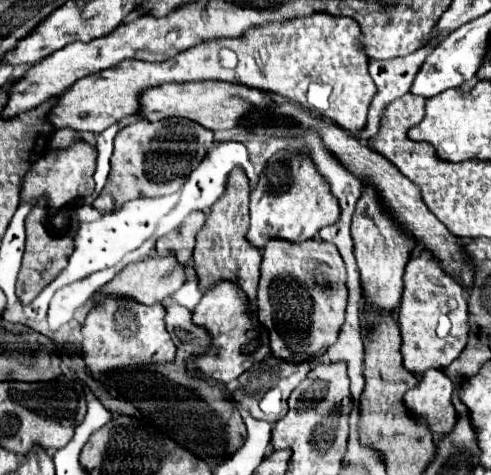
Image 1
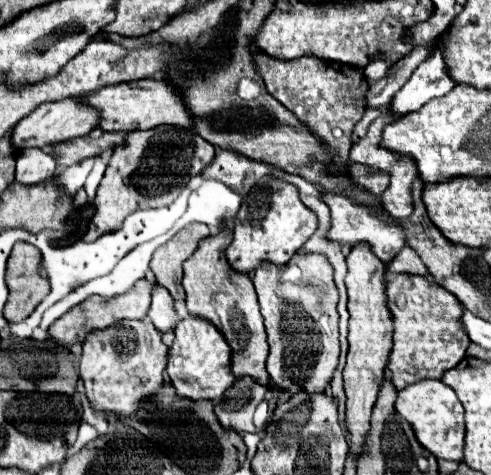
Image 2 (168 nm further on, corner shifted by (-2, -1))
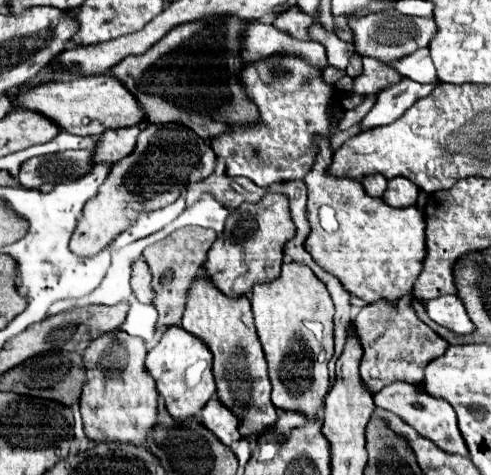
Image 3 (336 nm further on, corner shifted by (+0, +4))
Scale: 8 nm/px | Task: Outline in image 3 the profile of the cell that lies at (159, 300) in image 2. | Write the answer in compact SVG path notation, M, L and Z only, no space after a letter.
M138 259L132 267L132 291L138 297L138 301L146 303L146 305L154 303L154 289L150 285L150 281L152 281L152 275L150 275L146 261Z

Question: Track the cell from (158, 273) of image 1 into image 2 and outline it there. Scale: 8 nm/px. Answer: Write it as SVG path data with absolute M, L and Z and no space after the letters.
M138 280L134 284L132 290L128 290L126 294L118 296L118 298L100 298L100 296L90 296L86 298L82 304L70 308L62 318L58 318L50 328L48 328L48 336L50 340L54 340L56 344L62 346L72 346L76 342L82 342L86 332L94 332L94 330L104 330L114 326L120 320L142 320L150 308L150 294L152 288L156 286L154 280Z

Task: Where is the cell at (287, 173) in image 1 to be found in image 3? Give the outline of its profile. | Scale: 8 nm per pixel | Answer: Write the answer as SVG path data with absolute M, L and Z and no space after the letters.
M266 193L258 203L242 203L228 215L224 235L216 239L214 247L210 247L204 267L222 293L248 293L254 283L272 281L280 275L284 247L294 237L294 229L296 225L290 217L286 195Z

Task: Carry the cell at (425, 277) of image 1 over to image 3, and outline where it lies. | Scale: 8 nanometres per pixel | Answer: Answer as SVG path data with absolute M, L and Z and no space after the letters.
M414 293L392 301L380 299L362 307L362 311L352 321L358 331L358 337L362 339L364 349L362 381L366 381L366 385L370 385L374 393L394 381L408 381L412 385L420 385L428 363L444 355L448 349L448 341L418 319L412 307L414 299Z

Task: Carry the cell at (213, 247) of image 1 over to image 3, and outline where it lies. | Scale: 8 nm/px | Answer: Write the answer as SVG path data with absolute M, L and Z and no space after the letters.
M202 273L198 275L190 289L186 291L186 311L180 323L186 331L202 337L210 351L214 353L214 377L218 385L218 397L226 403L240 419L242 419L242 437L250 437L252 433L260 433L264 427L276 423L276 407L270 399L270 379L266 357L260 347L252 305L248 295L228 297L218 287L214 287L212 279Z

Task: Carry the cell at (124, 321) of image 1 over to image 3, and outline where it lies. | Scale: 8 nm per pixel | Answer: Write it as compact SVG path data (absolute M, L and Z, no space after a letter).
M110 331L84 351L86 385L80 397L84 431L94 441L118 441L144 445L150 429L156 425L158 391L146 371L146 341L124 331Z

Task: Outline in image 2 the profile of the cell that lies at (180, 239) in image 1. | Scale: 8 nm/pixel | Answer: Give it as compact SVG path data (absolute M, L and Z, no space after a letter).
M190 224L182 228L170 242L160 246L152 260L150 268L156 276L156 282L164 286L174 300L184 298L184 288L182 288L182 264L184 260L198 248L200 240L208 238L210 230L204 224Z

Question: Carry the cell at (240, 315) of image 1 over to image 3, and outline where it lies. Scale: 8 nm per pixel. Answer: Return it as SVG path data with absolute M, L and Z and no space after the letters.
M180 325L168 327L164 331L160 343L146 357L146 369L156 379L158 393L164 397L164 405L174 419L200 415L204 403L216 393L216 381L212 373L212 351L200 337L188 333Z

